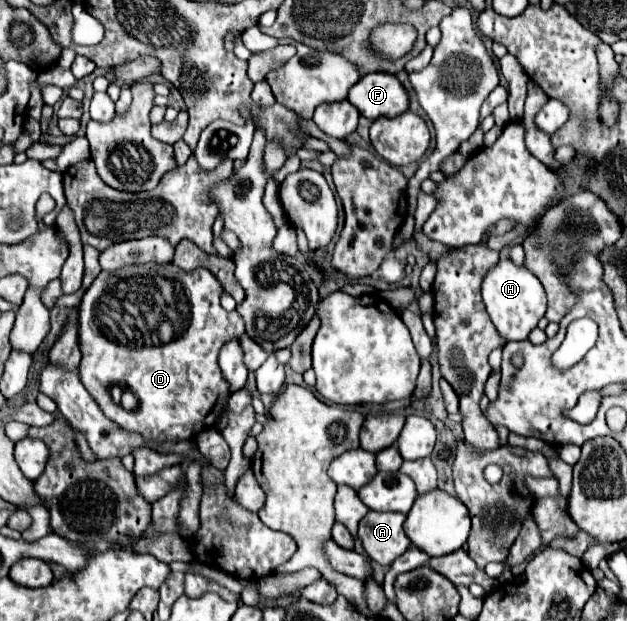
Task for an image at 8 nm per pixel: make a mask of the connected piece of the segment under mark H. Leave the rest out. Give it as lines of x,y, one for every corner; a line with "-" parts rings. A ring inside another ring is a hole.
501,260
495,268
491,268
483,280
483,302
495,324
497,332
505,342
525,340
527,334
537,326
537,322
545,316
545,290
541,282
527,268
515,266
511,260

